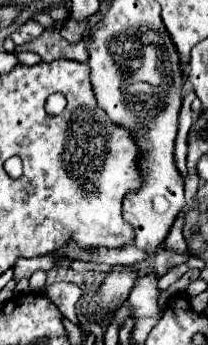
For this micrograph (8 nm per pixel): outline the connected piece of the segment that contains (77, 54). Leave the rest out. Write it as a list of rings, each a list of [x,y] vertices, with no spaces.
[[[46,29],[38,39],[34,39],[34,43],[26,43],[22,47],[16,47],[18,51],[32,51],[38,53],[42,57],[42,61],[56,61],[56,59],[72,59],[72,61],[80,61],[84,63],[88,53],[86,53],[86,43],[78,41],[78,43],[68,43],[64,41],[64,37],[58,31],[50,31]]]

